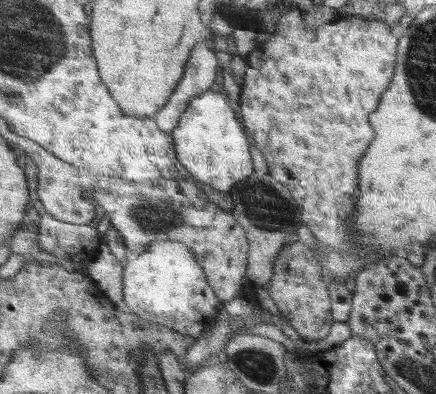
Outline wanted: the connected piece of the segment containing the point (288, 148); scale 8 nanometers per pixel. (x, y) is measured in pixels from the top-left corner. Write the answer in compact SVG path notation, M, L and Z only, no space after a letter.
M294 4L276 22L280 23L278 23L278 30L274 32L272 39L266 44L262 44L260 48L246 57L247 67L243 84L241 85L242 120L246 130L253 136L255 146L262 152L262 156L266 158L270 174L289 189L293 199L297 201L303 223L310 229L310 232L324 246L329 246L332 250L336 250L336 252L350 252L355 246L355 236L352 236L350 230L348 230L348 216L354 212L354 194L358 190L356 166L358 166L358 160L363 158L366 148L370 146L370 142L374 140L374 130L372 130L373 126L370 125L369 118L376 111L382 96L391 86L391 79L395 74L395 67L397 66L396 44L398 44L398 38L390 32L390 28L383 21L376 21L374 19L366 21L360 17L338 18L326 25L309 26L302 19L302 11Z

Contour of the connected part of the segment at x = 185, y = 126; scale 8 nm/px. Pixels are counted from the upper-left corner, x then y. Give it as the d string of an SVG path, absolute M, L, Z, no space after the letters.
M209 90L193 100L172 135L179 159L196 181L230 193L254 173L248 138L234 108L230 108L228 98L221 92Z

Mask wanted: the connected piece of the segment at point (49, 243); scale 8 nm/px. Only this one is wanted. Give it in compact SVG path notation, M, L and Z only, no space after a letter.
M28 154L20 156L22 160L22 166L26 168L26 178L28 178L28 186L31 188L31 205L39 212L42 221L40 224L39 231L40 244L43 246L44 250L54 254L60 259L68 259L74 263L89 266L97 260L97 256L100 252L100 246L102 245L102 239L100 238L100 232L98 232L98 226L100 222L104 220L106 216L106 209L98 204L97 205L97 217L87 225L77 225L72 223L64 222L55 216L52 216L47 211L46 205L41 201L41 196L39 195L39 182L40 182L40 169L39 164Z

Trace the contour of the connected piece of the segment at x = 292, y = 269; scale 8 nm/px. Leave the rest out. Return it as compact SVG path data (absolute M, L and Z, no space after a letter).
M302 241L285 245L273 264L273 278L269 280L268 292L280 314L298 334L309 341L323 339L334 321L330 309L326 272L323 272L314 250Z

